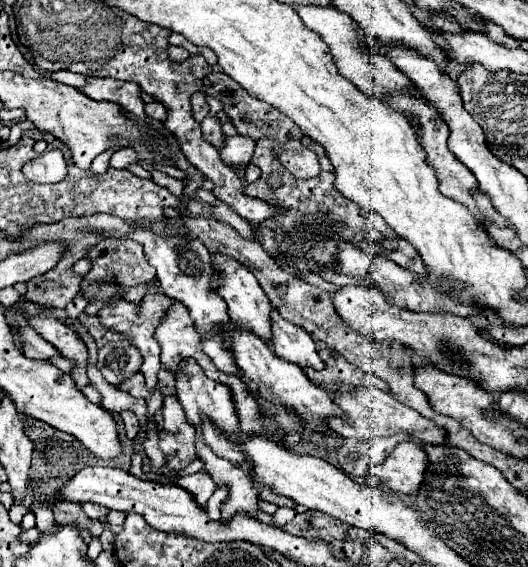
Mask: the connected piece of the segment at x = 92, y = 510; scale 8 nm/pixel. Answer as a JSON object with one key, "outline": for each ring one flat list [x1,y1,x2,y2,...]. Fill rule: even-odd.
{"outline":[[82,504,82,510,86,512,86,516,88,518,102,518,102,516,106,516,110,510,108,508,104,508,104,506,100,506,100,504]]}

